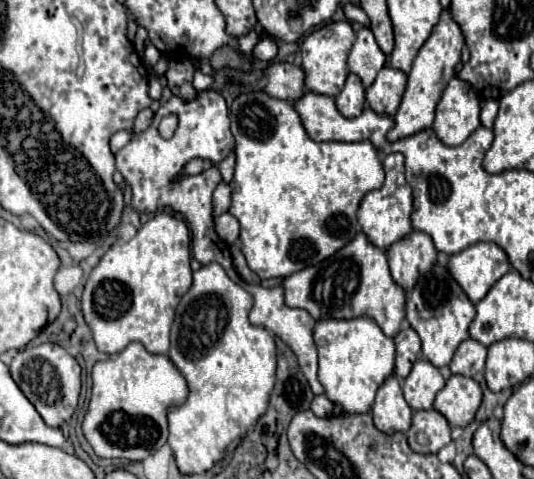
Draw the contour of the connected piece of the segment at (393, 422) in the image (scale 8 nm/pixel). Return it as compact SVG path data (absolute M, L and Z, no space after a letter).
M389 377L379 387L371 413L373 413L375 427L379 431L383 431L385 435L409 431L413 411L411 411L411 407L407 407L407 403L403 399L403 391L395 377Z

